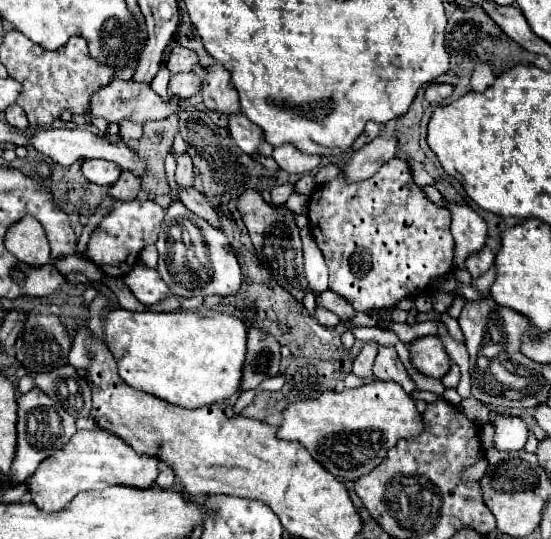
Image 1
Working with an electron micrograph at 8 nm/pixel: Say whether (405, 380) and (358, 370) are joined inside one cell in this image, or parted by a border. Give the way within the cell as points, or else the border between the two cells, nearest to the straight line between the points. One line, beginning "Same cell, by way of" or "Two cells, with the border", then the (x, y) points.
Two cells, with the border (374, 379), (372, 369), (380, 345)

